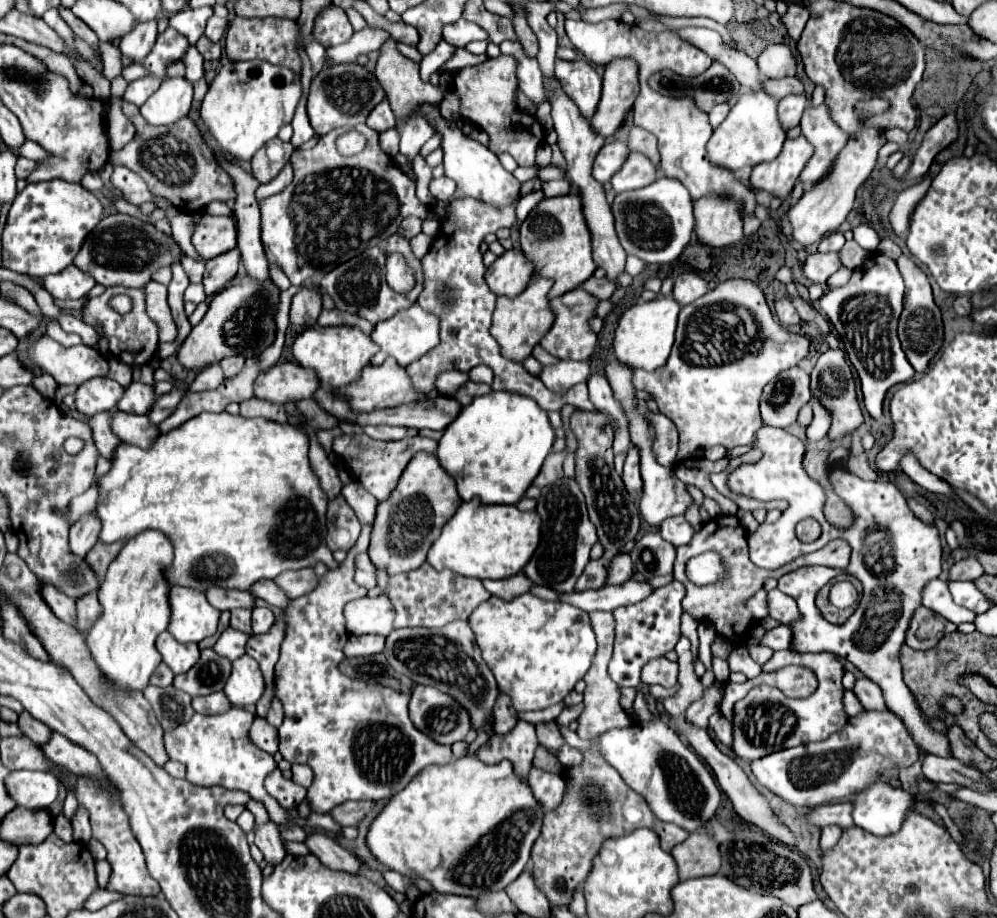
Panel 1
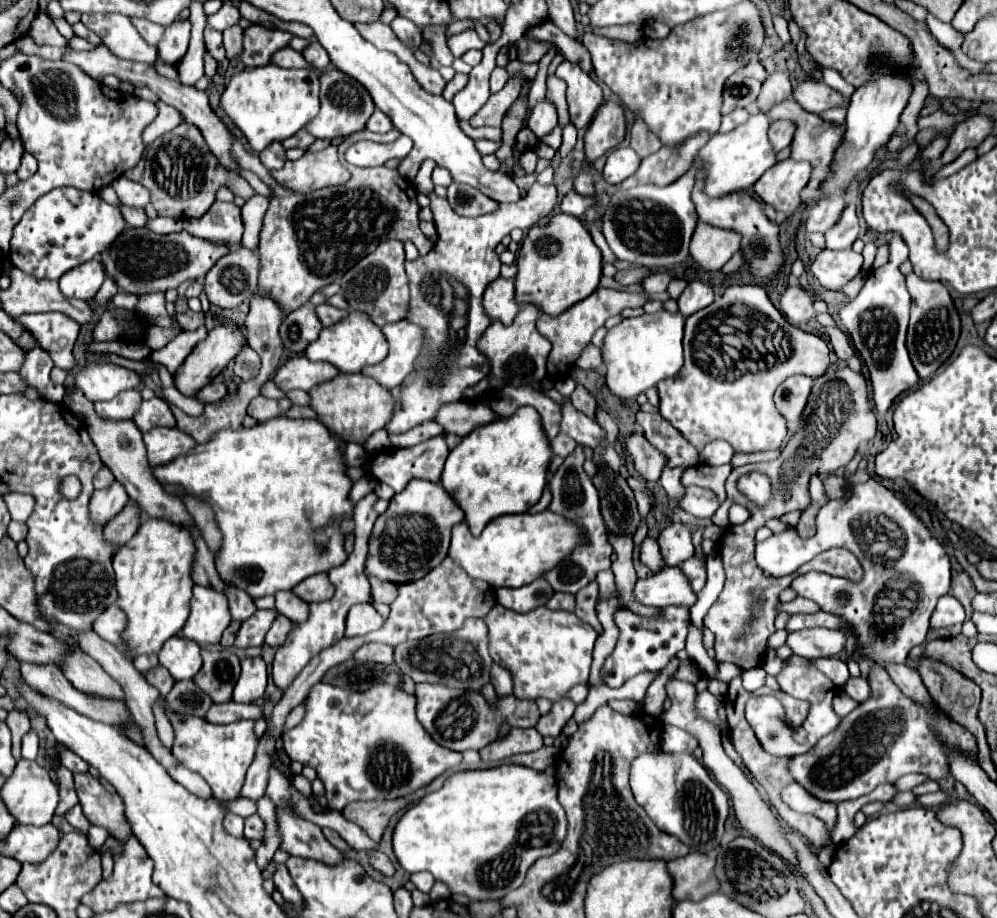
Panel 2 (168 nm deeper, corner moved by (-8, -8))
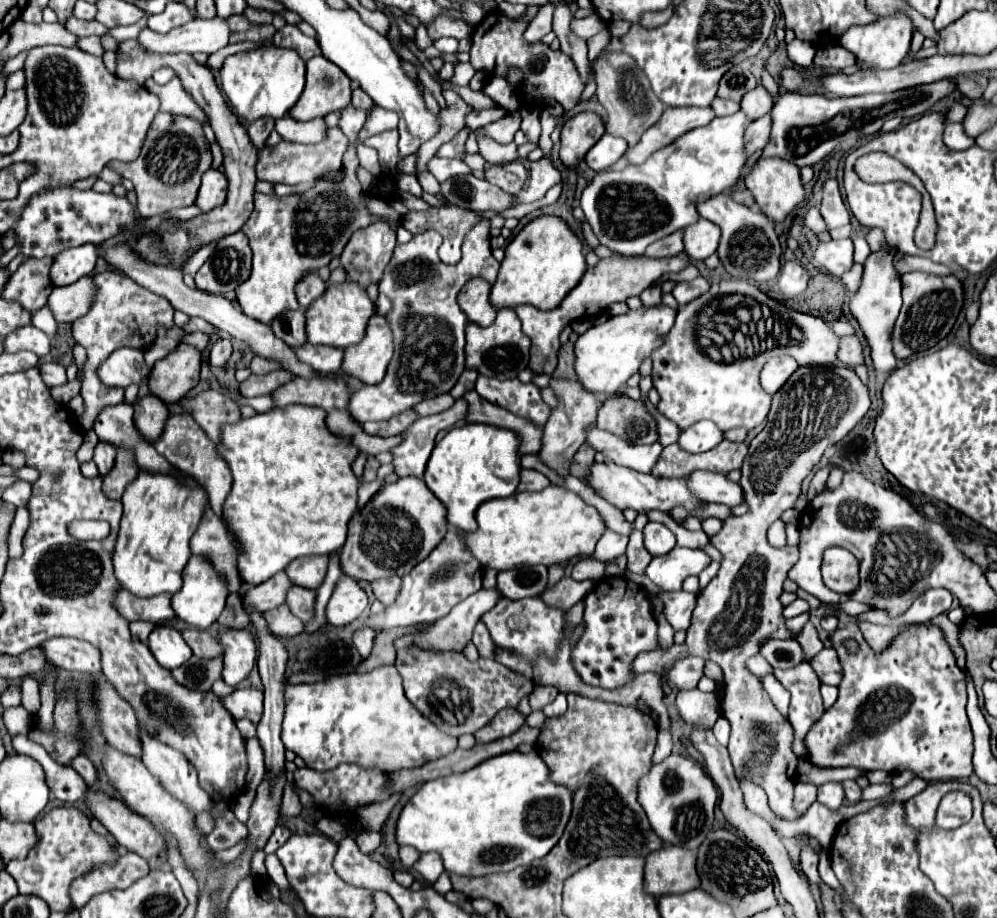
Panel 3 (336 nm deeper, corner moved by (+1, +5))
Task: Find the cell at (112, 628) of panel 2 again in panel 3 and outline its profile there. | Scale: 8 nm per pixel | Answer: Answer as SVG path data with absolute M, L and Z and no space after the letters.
M120 590L116 594L116 608L128 620L148 620L148 622L162 622L172 620L174 610L170 606L170 594L158 594L152 598L138 598L128 590Z

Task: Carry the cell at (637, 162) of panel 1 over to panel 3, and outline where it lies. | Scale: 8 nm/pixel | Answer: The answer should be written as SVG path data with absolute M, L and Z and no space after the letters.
M688 106L688 108L666 108L662 118L642 136L642 140L628 148L626 156L630 158L632 164L642 164L652 156L656 150L672 144L676 138L682 134L706 126L714 118L714 110L710 106L698 108L698 106Z

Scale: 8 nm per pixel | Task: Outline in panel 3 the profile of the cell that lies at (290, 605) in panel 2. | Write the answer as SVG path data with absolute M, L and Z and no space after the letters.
M292 586L286 604L294 616L298 616L302 622L310 622L314 618L314 604L316 604L316 594L314 590Z

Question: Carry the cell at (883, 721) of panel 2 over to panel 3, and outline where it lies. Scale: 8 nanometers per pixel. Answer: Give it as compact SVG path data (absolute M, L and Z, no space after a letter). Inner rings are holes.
M856 622L836 628L828 640L838 652L842 664L842 682L838 684L838 700L830 710L824 712L824 716L816 722L816 728L812 728L806 736L808 758L812 764L820 768L854 766L866 772L884 770L888 774L912 770L916 776L928 782L968 778L974 772L972 730L966 716L964 672L956 666L956 658L936 624L908 624L882 652L870 648ZM846 638L854 638L860 644L858 654L848 654L848 650L842 646L842 640Z

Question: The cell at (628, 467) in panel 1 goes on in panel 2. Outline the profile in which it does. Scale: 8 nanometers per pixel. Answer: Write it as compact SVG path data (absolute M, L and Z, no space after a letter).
M631 435L625 441L625 449L635 461L635 471L645 481L651 481L651 483L659 481L661 471L665 467L665 457L653 445L649 445L643 435Z

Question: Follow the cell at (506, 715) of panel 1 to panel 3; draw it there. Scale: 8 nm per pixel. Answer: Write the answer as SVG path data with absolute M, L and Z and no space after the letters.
M480 620L480 622L476 624L476 628L474 628L472 642L476 644L480 656L484 656L484 658L494 658L494 642L492 642L492 638L490 638L490 634L488 634L488 628L484 626L482 620Z

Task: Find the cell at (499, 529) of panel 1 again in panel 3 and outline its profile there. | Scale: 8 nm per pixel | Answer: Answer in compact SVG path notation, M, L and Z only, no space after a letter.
M550 484L540 492L514 492L512 498L484 502L478 512L476 532L458 532L464 536L470 552L484 568L514 570L534 564L558 564L578 554L592 554L596 542L606 532L602 516L578 494Z

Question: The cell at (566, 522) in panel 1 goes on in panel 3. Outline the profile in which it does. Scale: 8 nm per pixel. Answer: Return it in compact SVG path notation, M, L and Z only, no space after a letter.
M550 378L550 388L556 394L558 406L552 408L550 418L544 426L544 446L540 452L540 460L550 466L552 470L556 470L558 474L566 474L566 464L572 460L574 452L582 446L582 442L586 440L586 432L588 428L596 422L596 412L598 412L598 400L586 392L578 382L570 382L570 380L558 380L558 378Z

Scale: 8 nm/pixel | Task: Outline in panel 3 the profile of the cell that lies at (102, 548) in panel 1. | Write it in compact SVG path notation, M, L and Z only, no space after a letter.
M116 448L116 460L112 470L102 478L102 490L110 500L120 500L128 482L132 482L138 474L138 466L132 450Z

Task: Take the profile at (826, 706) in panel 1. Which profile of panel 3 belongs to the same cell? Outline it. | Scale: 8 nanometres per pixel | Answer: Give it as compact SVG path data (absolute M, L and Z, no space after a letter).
M802 662L792 670L776 670L776 678L792 694L790 716L792 716L792 728L796 734L792 748L796 756L804 758L808 754L804 738L824 714L820 680L816 678L816 672L808 662Z

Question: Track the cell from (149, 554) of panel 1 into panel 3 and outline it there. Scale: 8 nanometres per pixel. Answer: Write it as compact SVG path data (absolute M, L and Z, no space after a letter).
M138 470L136 480L130 482L122 494L122 506L124 514L114 550L114 572L118 582L124 590L140 598L162 592L176 594L182 586L182 570L192 556L190 538L208 506L204 486L184 472L176 478L176 474Z

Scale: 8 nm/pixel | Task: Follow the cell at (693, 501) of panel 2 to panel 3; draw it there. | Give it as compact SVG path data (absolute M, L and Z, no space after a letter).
M698 470L690 474L692 492L706 502L726 504L728 508L744 504L744 490L738 482L732 482L726 474Z

